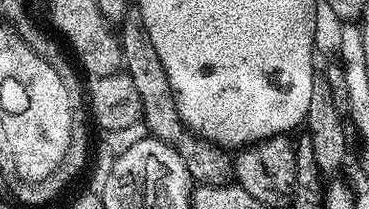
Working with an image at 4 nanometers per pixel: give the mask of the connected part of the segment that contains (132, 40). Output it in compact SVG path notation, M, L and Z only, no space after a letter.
M127 23L121 29L122 59L125 72L134 79L138 92L142 95L145 127L150 127L149 133L153 139L163 140L178 151L180 158L190 169L191 177L199 185L208 188L224 188L233 185L236 180L234 156L219 144L213 144L211 140L203 140L201 136L195 136L193 132L184 127L181 120L176 118L178 101L174 98L174 91L170 89L168 74L164 70L164 62L160 62L160 54L156 54L156 46L152 46L145 31L137 23L129 24Z

